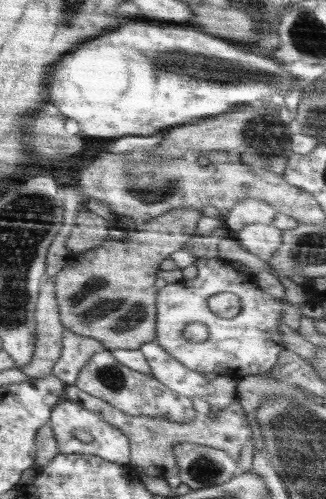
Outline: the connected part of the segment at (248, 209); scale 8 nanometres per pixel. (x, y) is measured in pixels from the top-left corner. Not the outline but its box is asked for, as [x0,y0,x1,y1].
[223,199,276,232]

